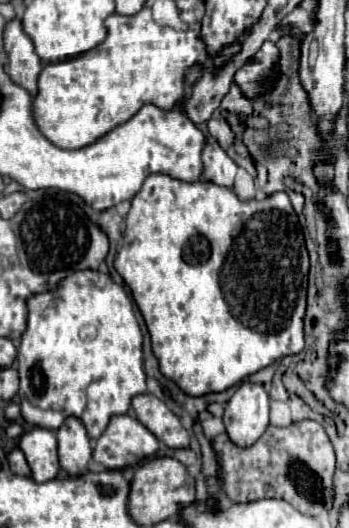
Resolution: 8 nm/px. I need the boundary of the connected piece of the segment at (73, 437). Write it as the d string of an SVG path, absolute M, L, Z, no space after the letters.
M68 418L56 430L56 438L58 438L60 468L68 476L80 476L92 458L92 448L86 428L78 418Z

